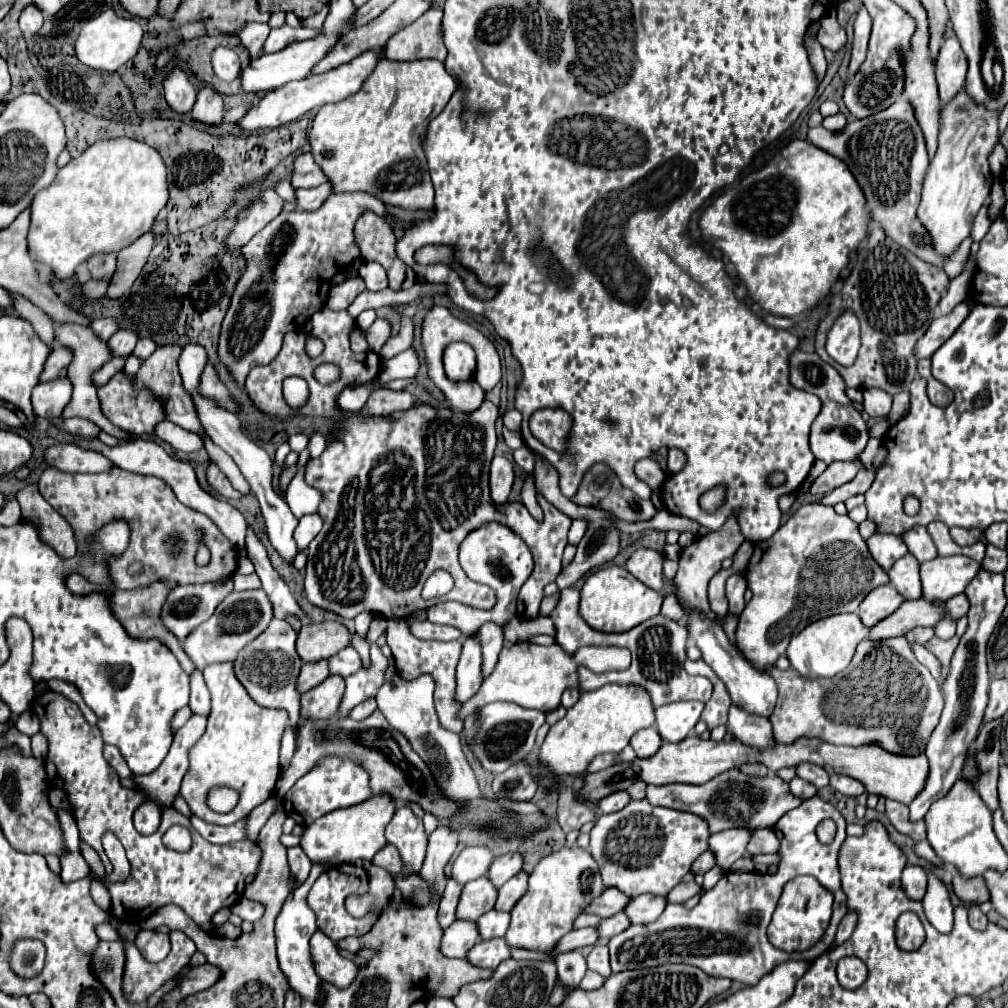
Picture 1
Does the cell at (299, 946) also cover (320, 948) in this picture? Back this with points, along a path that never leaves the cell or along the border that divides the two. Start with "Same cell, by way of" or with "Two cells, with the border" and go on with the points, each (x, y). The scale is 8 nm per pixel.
Two cells, with the border (318, 930), (311, 937), (310, 940), (310, 956), (312, 957), (312, 964), (314, 965), (316, 976), (319, 976), (319, 979), (322, 982)

